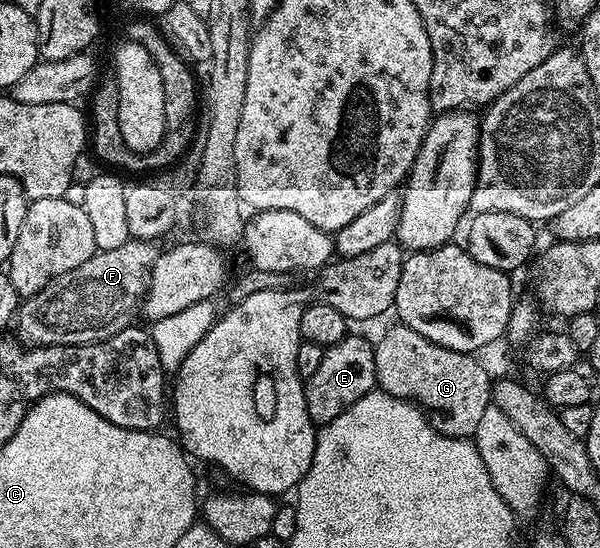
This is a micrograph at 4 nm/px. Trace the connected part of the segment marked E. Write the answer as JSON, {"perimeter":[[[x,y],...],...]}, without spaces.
{"perimeter":[[[347,333],[338,343],[326,347],[324,361],[317,367],[316,373],[312,373],[312,377],[305,380],[308,413],[315,424],[332,421],[332,417],[340,417],[340,413],[344,413],[348,405],[360,401],[360,397],[375,390],[377,381],[374,343],[362,335]]]}

